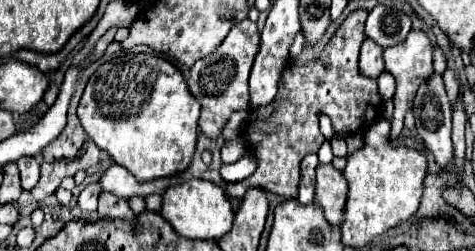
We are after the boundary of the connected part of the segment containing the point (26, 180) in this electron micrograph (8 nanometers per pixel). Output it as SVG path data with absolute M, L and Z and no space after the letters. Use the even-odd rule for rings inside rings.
M21 157L17 161L19 173L21 173L21 187L33 189L39 181L39 159L37 157Z

